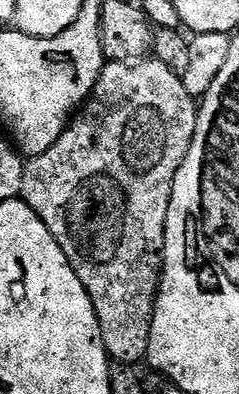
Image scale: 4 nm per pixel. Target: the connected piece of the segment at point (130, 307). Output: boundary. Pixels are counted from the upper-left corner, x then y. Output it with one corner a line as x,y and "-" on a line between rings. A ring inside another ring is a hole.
156,58
132,62
110,60
99,74
93,87
93,93
81,105
76,115
70,119
63,134
55,142
55,146
51,146
51,150
47,150
43,154
32,157
25,166
20,199
29,204
31,210
35,210
35,214
39,214
39,218
47,226
47,230
51,230
51,234
59,242
63,254
67,254
75,274
79,274
79,282
83,282
83,286
95,306
95,314
99,318
99,330
103,334
103,346
107,350
109,359
119,364
140,365
147,354
153,308
157,304
157,289
161,287
161,265
165,255
167,210
171,202
175,174
179,170
179,166
183,166
183,158
187,158
187,150
195,138
198,107
199,104
195,97
187,94
187,86
183,86
180,75
173,72
162,60

